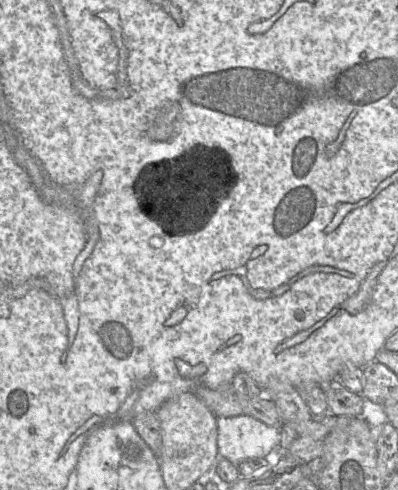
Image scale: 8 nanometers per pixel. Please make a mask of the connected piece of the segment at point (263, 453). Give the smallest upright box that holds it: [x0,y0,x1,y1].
[217,415,280,466]

